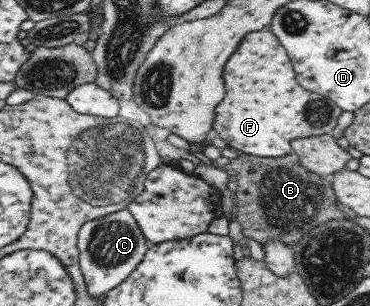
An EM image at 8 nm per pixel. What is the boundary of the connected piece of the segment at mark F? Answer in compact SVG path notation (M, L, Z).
M263 29L245 35L241 49L225 65L225 93L227 97L219 103L217 119L213 130L230 147L243 154L259 157L285 157L294 153L291 141L306 137L322 136L333 133L344 111L333 100L321 94L303 89L297 81L297 73L287 55L287 48L271 29Z

